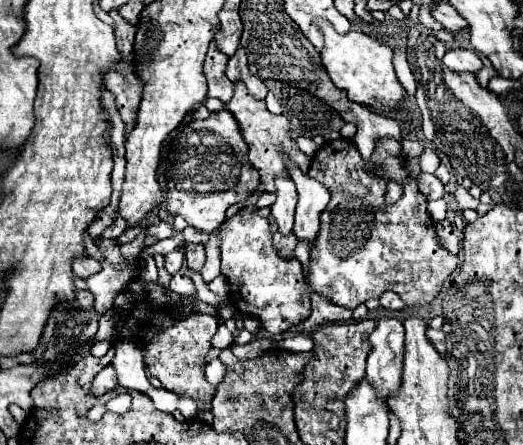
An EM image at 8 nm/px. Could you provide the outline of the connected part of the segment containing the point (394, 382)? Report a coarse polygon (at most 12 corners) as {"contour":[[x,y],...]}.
{"contour":[[381,318],[367,376],[381,400],[401,386],[403,324]]}

